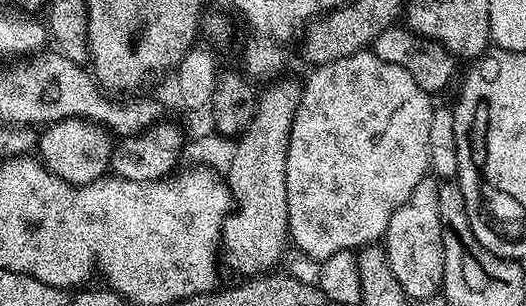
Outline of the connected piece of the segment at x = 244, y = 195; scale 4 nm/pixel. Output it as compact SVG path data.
M276 78L266 85L267 88L254 101L251 124L238 137L235 144L233 162L225 175L225 183L231 192L233 207L223 223L221 241L221 260L239 275L239 278L256 278L270 273L271 268L283 256L283 247L288 247L287 230L287 151L293 118L303 93L302 83L297 79L283 80Z

